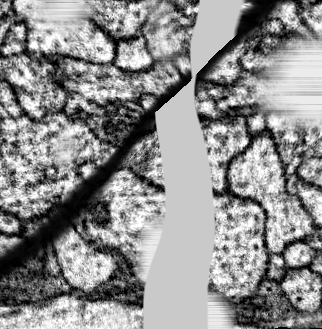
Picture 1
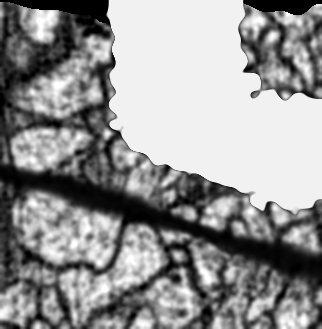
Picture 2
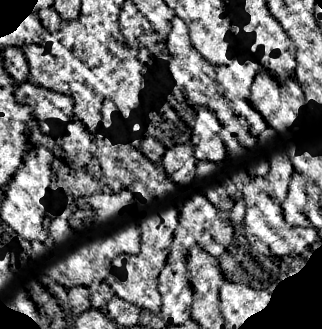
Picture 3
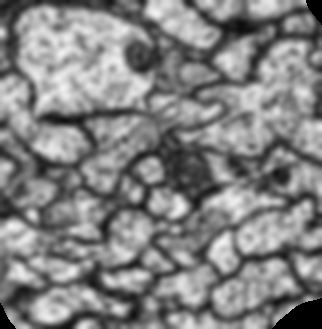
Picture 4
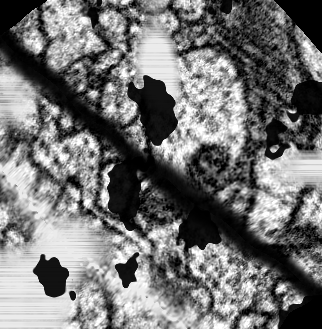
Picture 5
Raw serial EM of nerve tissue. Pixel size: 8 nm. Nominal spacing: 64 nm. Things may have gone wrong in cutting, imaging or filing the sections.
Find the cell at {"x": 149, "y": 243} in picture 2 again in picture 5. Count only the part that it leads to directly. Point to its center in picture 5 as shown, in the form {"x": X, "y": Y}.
{"x": 123, "y": 99}

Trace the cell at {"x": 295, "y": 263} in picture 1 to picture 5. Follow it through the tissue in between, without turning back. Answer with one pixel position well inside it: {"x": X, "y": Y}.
{"x": 167, "y": 23}

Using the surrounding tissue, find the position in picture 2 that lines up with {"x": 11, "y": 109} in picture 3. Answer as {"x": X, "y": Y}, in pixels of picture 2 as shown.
{"x": 87, "y": 81}

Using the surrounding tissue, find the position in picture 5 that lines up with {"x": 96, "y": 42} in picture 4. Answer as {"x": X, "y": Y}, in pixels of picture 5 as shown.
{"x": 204, "y": 118}

